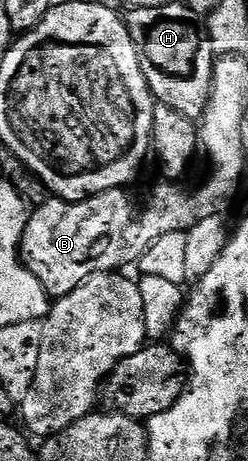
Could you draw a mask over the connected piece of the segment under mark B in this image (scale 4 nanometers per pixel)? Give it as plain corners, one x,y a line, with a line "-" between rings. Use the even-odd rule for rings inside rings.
161,182
161,185
148,196
141,192
132,200
128,196
128,191
112,188
106,192
100,192
94,196
89,196
85,200
58,200
48,198
36,209
35,207
29,213
29,221
23,230
21,239
21,262
43,286
45,293
51,298
60,298
71,294
75,286
79,286
87,278
91,278
100,272
115,272
125,270
128,264
136,265
142,255
151,245
162,238
165,234
171,234
172,231
188,232
201,219
214,215
218,207
218,200
213,197
212,191
208,187
201,188
198,192
185,192
173,182
-
185,196
185,208
189,213
185,216
185,208
179,201

